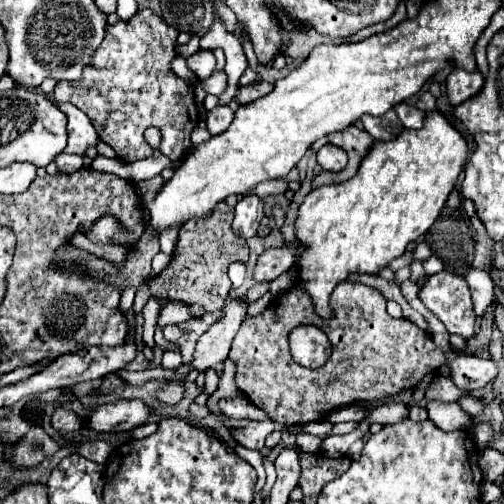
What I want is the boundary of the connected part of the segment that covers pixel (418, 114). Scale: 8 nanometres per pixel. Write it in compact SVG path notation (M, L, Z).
M406 102L398 104L394 110L396 110L396 114L398 114L398 118L400 118L400 122L402 122L404 128L408 128L408 130L418 130L418 128L424 126L426 114L424 114L422 110L418 110L418 108L414 108L414 106L406 104Z

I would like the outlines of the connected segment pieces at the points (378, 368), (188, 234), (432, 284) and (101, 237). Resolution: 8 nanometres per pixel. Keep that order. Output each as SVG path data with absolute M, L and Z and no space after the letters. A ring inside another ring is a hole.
M360 282L338 284L332 292L332 310L336 316L330 320L322 320L320 316L316 316L310 296L302 288L290 288L288 292L274 298L274 302L260 316L244 320L232 342L228 358L232 358L238 366L236 370L238 388L254 406L262 408L266 416L278 424L322 422L330 412L350 406L354 402L380 402L404 390L414 390L424 380L424 376L436 374L440 366L446 364L446 352L432 342L430 334L420 330L406 318L394 320L392 316L388 316L384 296L370 286L364 286ZM302 324L318 326L320 330L326 332L326 336L332 342L332 356L318 370L294 364L294 358L290 358L288 334Z
M222 202L206 220L190 220L190 224L184 224L170 264L150 282L150 294L154 298L200 304L208 314L222 310L232 286L228 280L228 266L233 262L246 263L249 258L246 240L240 240L230 228L232 216L234 208Z
M440 272L430 276L418 292L422 304L446 326L450 334L460 334L464 340L474 336L474 310L468 302L466 286L450 286L450 274Z
M102 216L94 224L94 228L88 232L88 236L92 240L96 240L96 242L108 242L108 244L112 242L112 236L116 236L116 234L120 234L120 224L112 216Z

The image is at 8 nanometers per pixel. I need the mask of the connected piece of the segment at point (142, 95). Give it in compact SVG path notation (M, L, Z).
M144 8L128 22L120 20L106 28L106 36L94 52L94 64L84 70L78 82L60 80L54 88L58 102L70 102L86 112L102 142L106 142L122 162L152 156L152 148L144 140L148 126L160 128L160 152L172 162L180 160L192 148L190 132L198 124L194 92L168 68L176 56L176 36L176 28L170 28L160 16Z

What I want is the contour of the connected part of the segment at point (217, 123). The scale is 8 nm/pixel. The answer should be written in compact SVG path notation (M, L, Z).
M216 106L212 112L208 112L208 118L206 118L208 132L212 136L218 136L220 132L224 132L230 126L232 118L234 118L234 112L228 106Z

